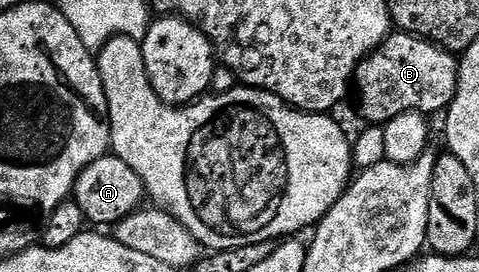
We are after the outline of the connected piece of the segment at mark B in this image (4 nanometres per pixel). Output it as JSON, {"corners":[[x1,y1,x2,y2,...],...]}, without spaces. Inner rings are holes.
{"corners":[[393,32,355,69,353,90,359,93,359,112,370,125,386,123,406,111,418,110,433,116,452,102,458,86,459,60,456,55,413,34]]}

